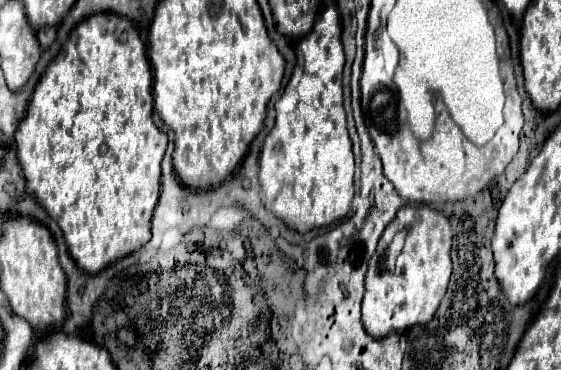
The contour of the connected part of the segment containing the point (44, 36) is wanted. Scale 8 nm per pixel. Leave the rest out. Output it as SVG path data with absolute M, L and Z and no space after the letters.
M44 27L37 32L38 41L43 49L46 49L55 41L56 33L56 27Z

